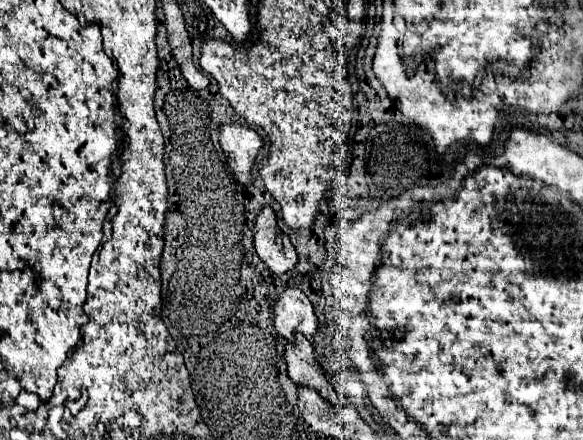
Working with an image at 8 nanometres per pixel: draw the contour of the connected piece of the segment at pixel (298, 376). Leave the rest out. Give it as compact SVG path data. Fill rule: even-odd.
M296 338L296 344L286 344L286 362L288 362L288 376L298 386L314 388L324 400L332 402L335 406L343 406L346 402L344 396L336 392L332 382L326 378L324 370L320 368L312 342L306 338Z

